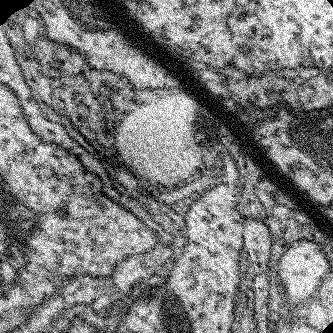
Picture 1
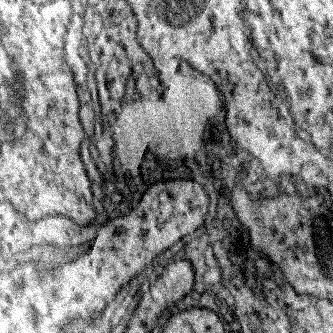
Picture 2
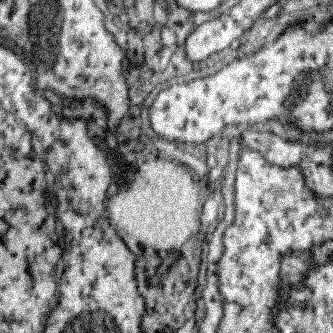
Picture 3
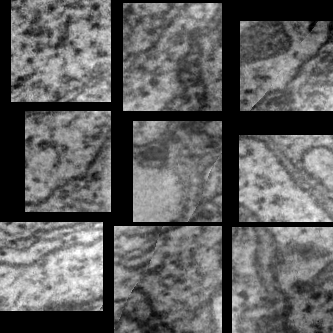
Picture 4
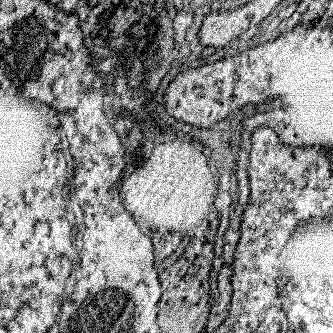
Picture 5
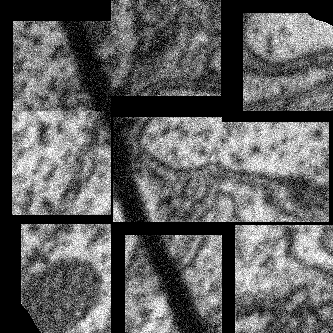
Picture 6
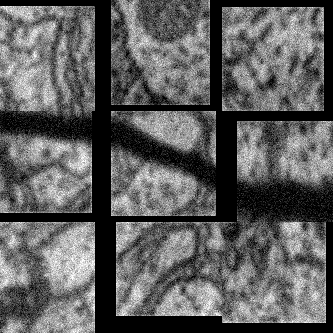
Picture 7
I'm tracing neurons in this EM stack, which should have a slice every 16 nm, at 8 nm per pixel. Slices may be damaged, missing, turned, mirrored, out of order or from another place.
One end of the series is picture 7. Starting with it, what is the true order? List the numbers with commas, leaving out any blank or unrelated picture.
7, 5, 6, 2, 4, 3, 1

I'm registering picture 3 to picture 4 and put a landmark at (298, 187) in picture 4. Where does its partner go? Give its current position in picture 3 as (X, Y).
(216, 74)

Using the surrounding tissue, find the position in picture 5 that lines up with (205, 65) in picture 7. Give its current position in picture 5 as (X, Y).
(89, 252)

